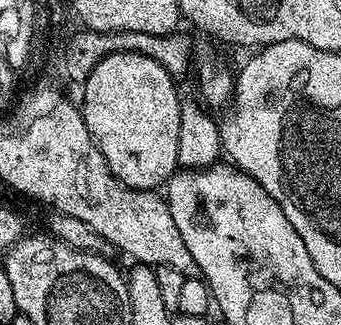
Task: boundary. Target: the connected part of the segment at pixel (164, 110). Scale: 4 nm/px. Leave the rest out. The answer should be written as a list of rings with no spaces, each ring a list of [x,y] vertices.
[[[144,53],[111,54],[82,82],[83,118],[109,163],[109,171],[121,183],[155,191],[166,186],[180,168],[177,143],[183,101],[175,85],[176,78]]]

